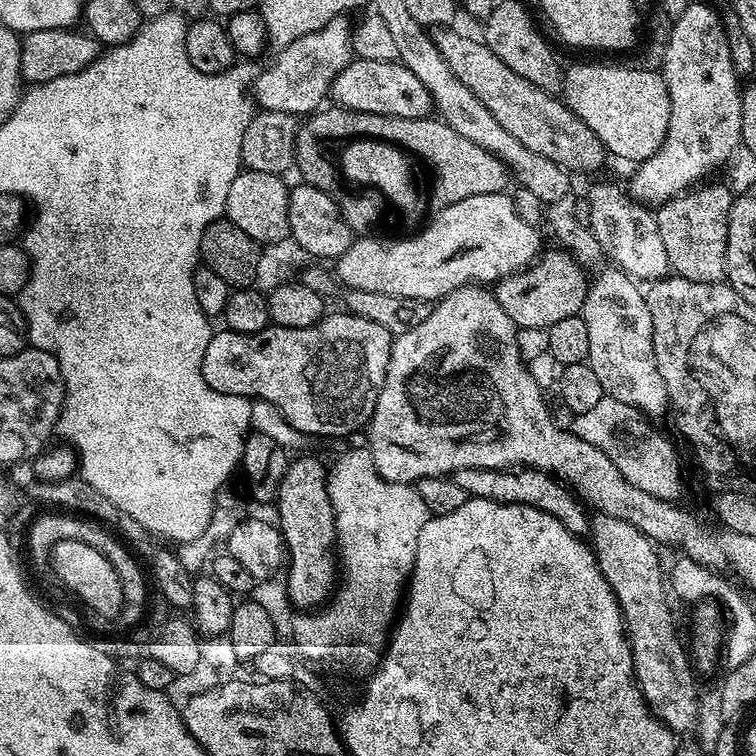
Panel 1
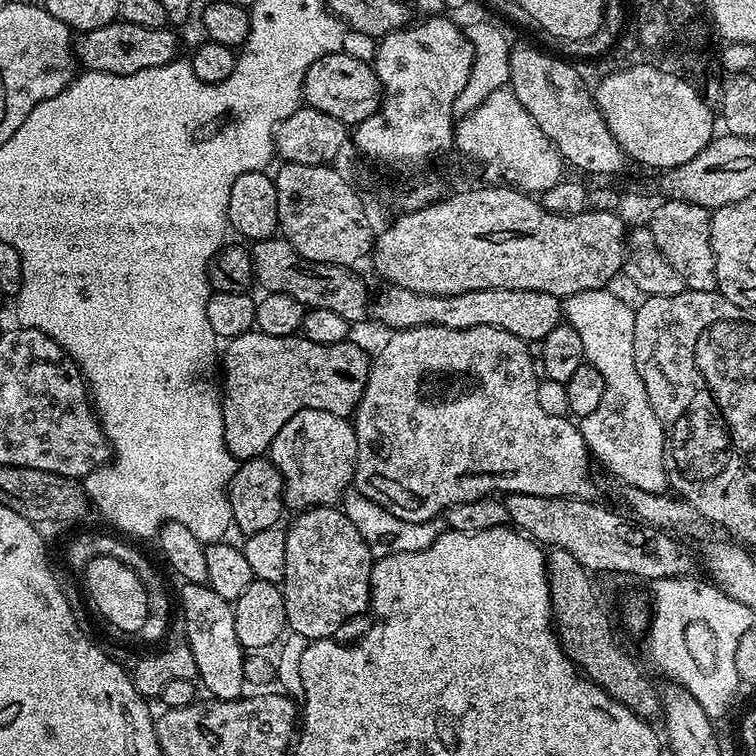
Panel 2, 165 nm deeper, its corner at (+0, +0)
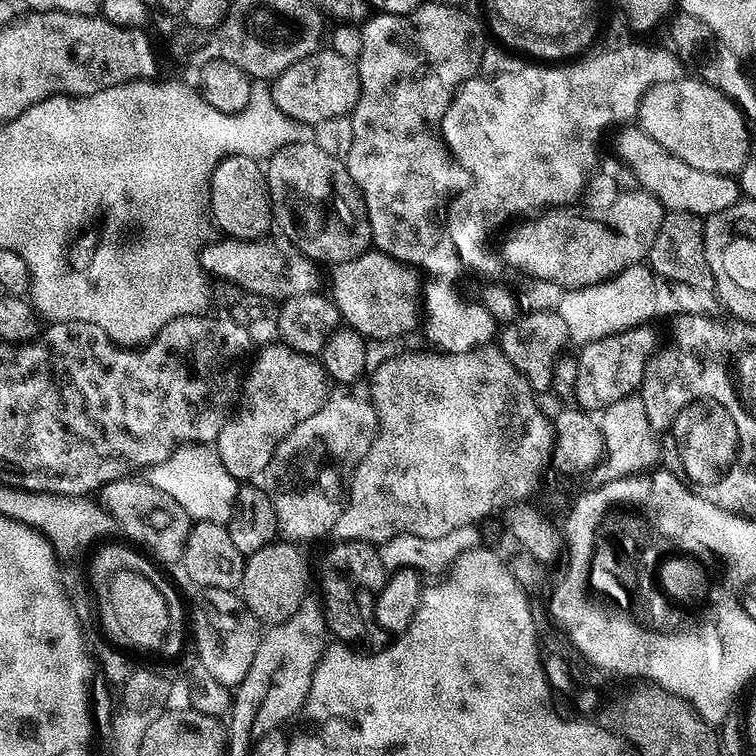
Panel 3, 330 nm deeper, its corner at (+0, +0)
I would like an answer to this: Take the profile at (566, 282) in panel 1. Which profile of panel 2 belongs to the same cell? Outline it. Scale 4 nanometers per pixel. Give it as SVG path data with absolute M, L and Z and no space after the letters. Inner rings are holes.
M384 286L377 296L375 293L371 301L370 316L378 323L385 324L388 330L431 324L456 330L466 330L474 326L494 326L498 330L506 330L506 334L514 334L519 340L539 342L546 338L546 334L550 334L550 330L554 330L554 326L562 323L562 300L554 294L509 288L487 288L453 296L431 296L405 288Z

